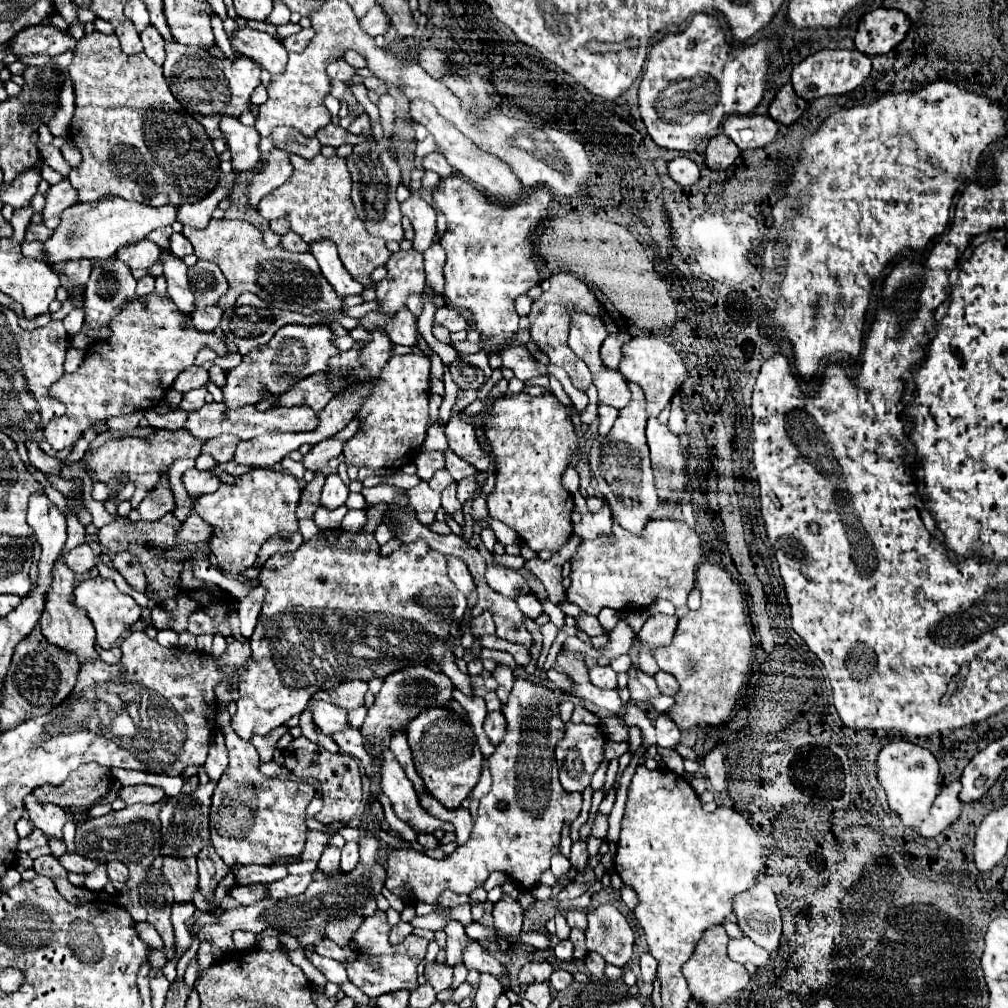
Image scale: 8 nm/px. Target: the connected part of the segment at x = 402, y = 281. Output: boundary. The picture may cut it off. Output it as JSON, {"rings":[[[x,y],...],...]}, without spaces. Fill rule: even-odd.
{"rings":[[[415,249],[397,251],[385,263],[387,275],[381,279],[377,289],[377,299],[381,301],[381,313],[395,313],[405,307],[405,299],[415,293],[421,295],[425,289],[425,271],[423,271],[423,255]]]}

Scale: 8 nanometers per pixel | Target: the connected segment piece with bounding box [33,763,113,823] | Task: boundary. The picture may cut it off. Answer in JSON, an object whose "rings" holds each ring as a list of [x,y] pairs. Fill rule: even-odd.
{"rings":[[[91,763],[73,771],[71,777],[61,785],[45,785],[33,789],[33,795],[39,801],[69,807],[73,811],[71,819],[81,823],[85,821],[83,813],[107,797],[111,783],[113,783],[111,769]]]}

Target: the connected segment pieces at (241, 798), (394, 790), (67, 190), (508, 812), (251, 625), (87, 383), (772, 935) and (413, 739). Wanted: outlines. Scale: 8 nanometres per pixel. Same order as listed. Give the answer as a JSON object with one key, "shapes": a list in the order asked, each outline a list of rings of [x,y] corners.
{"shapes":[[[[227,707],[217,711],[217,727],[225,735],[229,767],[215,785],[211,805],[211,845],[227,867],[273,865],[279,857],[295,861],[305,847],[305,809],[313,799],[313,787],[301,781],[269,779],[259,773],[259,757],[249,741],[241,741],[229,727]]],[[[377,749],[377,757],[381,757],[381,789],[391,799],[393,811],[401,821],[409,823],[417,833],[433,833],[439,828],[445,832],[455,831],[452,823],[431,817],[419,805],[411,781],[407,779],[393,753],[389,753],[389,749]]],[[[61,179],[59,183],[51,185],[49,191],[45,193],[45,207],[41,211],[43,225],[47,229],[55,229],[59,223],[59,215],[75,203],[77,203],[77,191],[71,187],[67,179]]],[[[517,679],[513,691],[509,695],[509,703],[503,707],[507,719],[507,735],[495,747],[495,753],[487,759],[487,765],[493,775],[491,791],[481,799],[479,815],[475,819],[475,827],[465,845],[459,845],[449,859],[435,861],[415,849],[397,849],[387,859],[387,881],[385,887],[401,895],[403,887],[409,885],[415,893],[415,901],[419,903],[435,903],[443,889],[451,889],[453,893],[471,893],[481,887],[493,871],[503,871],[509,879],[521,889],[531,891],[539,885],[539,877],[545,869],[549,869],[551,849],[559,845],[563,823],[571,823],[579,817],[581,811],[581,795],[567,793],[557,777],[557,761],[555,761],[555,745],[565,735],[565,723],[559,719],[559,699],[555,691],[533,685],[527,679]]],[[[255,587],[239,601],[239,619],[241,619],[241,635],[251,637],[257,625],[257,617],[261,613],[261,603],[265,597],[265,589]]],[[[155,293],[145,299],[147,307],[135,301],[113,317],[109,325],[113,335],[105,341],[95,341],[87,349],[81,367],[71,375],[61,375],[49,387],[49,397],[67,407],[63,417],[49,421],[45,427],[45,437],[53,449],[75,445],[83,429],[89,429],[93,423],[157,407],[177,375],[193,365],[203,345],[209,345],[217,355],[227,353],[227,345],[215,333],[201,333],[193,327],[183,329],[183,323],[191,323],[191,317],[181,313],[171,299],[161,299]]],[[[755,883],[745,893],[733,899],[733,915],[743,935],[767,951],[775,951],[781,939],[781,913],[777,907],[775,893],[763,885]]],[[[429,709],[429,713],[421,713],[407,725],[407,737],[417,773],[423,777],[427,791],[445,809],[457,809],[477,785],[483,767],[483,755],[471,725],[453,709]]]]}

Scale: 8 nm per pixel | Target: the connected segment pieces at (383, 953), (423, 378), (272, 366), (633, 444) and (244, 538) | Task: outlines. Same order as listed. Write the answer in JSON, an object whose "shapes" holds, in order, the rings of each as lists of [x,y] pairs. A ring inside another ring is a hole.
{"shapes":[[[[377,909],[375,915],[365,917],[361,927],[351,937],[353,949],[357,949],[357,953],[359,953],[357,961],[343,961],[343,967],[349,973],[349,981],[371,999],[375,999],[383,993],[399,991],[399,989],[407,989],[407,991],[417,989],[417,985],[419,985],[417,983],[417,965],[419,965],[419,961],[425,959],[427,945],[429,945],[429,941],[419,935],[409,935],[403,943],[391,945],[387,939],[387,931],[391,931],[391,925],[387,923],[387,915],[385,915],[385,911]]],[[[415,353],[391,357],[391,361],[385,363],[381,377],[377,377],[373,385],[373,393],[355,413],[361,425],[343,447],[347,465],[401,469],[419,455],[429,427],[429,365],[427,357]]],[[[287,325],[285,331],[283,329],[277,331],[267,345],[251,349],[243,357],[243,363],[239,367],[235,367],[231,373],[227,373],[227,381],[221,387],[221,391],[223,391],[223,403],[229,409],[237,409],[237,407],[243,407],[243,405],[259,403],[263,399],[261,397],[261,389],[269,389],[269,393],[277,395],[277,393],[289,391],[289,385],[295,385],[297,381],[301,381],[305,377],[311,377],[313,373],[325,371],[327,369],[327,359],[339,353],[339,349],[329,341],[331,337],[333,337],[333,333],[327,327]],[[305,335],[313,337],[313,339],[317,337],[317,341],[307,341],[307,343],[301,341],[301,339],[305,339]]],[[[629,381],[627,385],[631,391],[631,401],[627,407],[619,411],[613,429],[605,437],[597,437],[593,441],[593,447],[589,453],[589,465],[591,465],[591,471],[595,471],[599,489],[605,495],[615,519],[619,521],[623,529],[635,535],[635,533],[641,533],[645,523],[655,515],[659,507],[659,499],[657,499],[657,491],[653,485],[649,449],[647,449],[647,439],[645,439],[645,425],[647,425],[645,395],[641,393],[639,385],[629,383]],[[605,477],[613,477],[613,481],[609,483]]],[[[251,469],[233,485],[221,483],[215,493],[195,499],[197,515],[213,529],[209,547],[219,567],[227,573],[243,573],[257,563],[259,549],[265,541],[273,537],[291,541],[291,533],[297,531],[295,509],[299,505],[299,495],[301,489],[295,477],[271,469]]]]}

